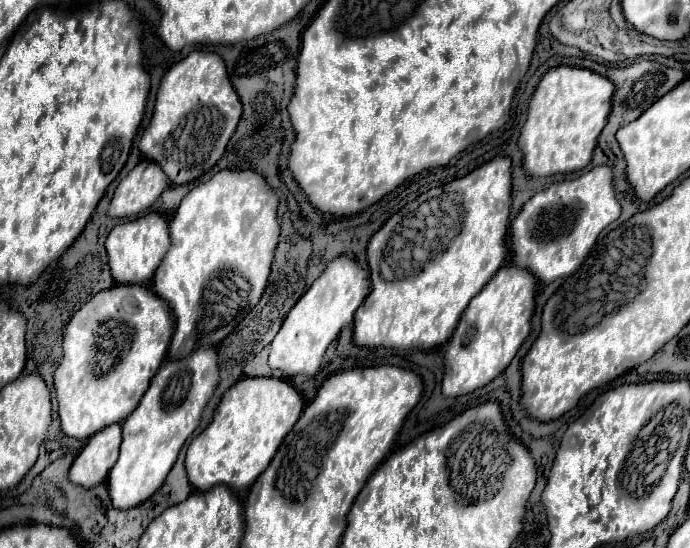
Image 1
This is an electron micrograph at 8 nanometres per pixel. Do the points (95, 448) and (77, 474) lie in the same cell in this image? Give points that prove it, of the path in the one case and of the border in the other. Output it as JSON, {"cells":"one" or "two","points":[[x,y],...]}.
{"cells":"one","points":[[90,460]]}

